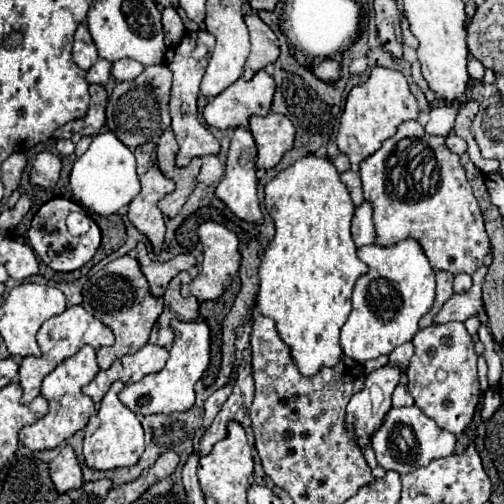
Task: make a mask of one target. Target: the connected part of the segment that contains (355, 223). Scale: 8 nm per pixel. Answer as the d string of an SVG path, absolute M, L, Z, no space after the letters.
M364 200L352 218L352 236L356 246L366 246L372 244L376 240L376 232L374 232L374 220L372 220L372 204L368 200Z

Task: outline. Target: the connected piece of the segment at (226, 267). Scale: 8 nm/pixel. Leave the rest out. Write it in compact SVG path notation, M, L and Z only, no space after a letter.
M206 220L204 224L200 224L198 228L198 238L204 246L204 262L202 262L202 270L200 274L190 282L190 294L198 298L198 302L206 302L206 300L216 300L224 294L224 290L230 286L232 276L238 272L240 266L240 252L238 252L238 238L234 232L230 232L228 228L224 228L218 222Z

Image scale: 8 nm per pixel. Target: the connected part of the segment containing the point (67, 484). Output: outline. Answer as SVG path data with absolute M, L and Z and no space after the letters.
M64 446L60 454L50 462L50 476L58 490L58 494L64 494L66 490L80 488L82 486L82 470L78 466L76 454L72 446Z

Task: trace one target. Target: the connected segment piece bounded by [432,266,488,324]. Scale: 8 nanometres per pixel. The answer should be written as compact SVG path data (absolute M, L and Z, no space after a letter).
M480 266L474 274L474 286L466 292L466 294L454 294L452 300L448 300L448 304L444 304L444 308L434 316L432 324L446 324L446 322L464 322L470 316L478 316L482 322L486 322L486 312L484 312L484 304L482 304L482 282L486 276L486 266Z

